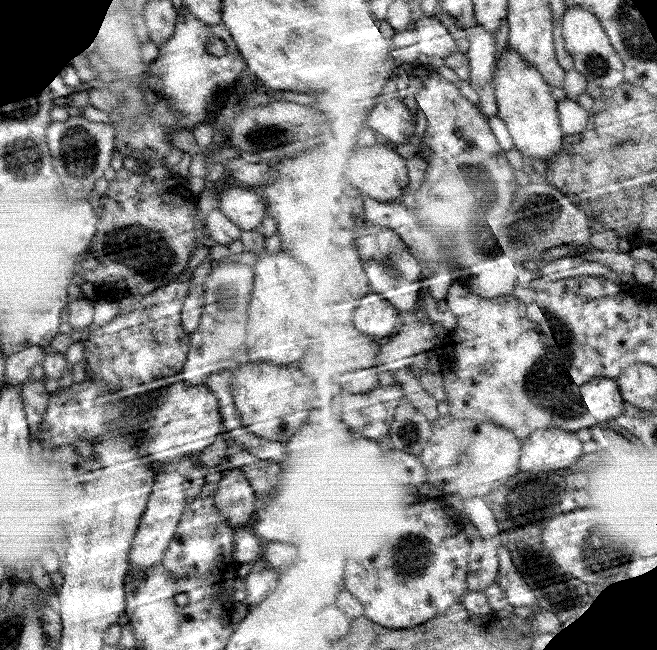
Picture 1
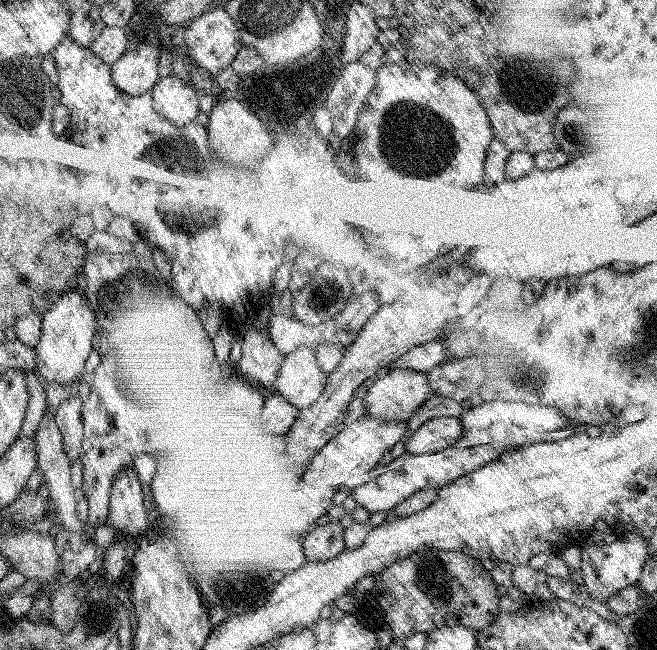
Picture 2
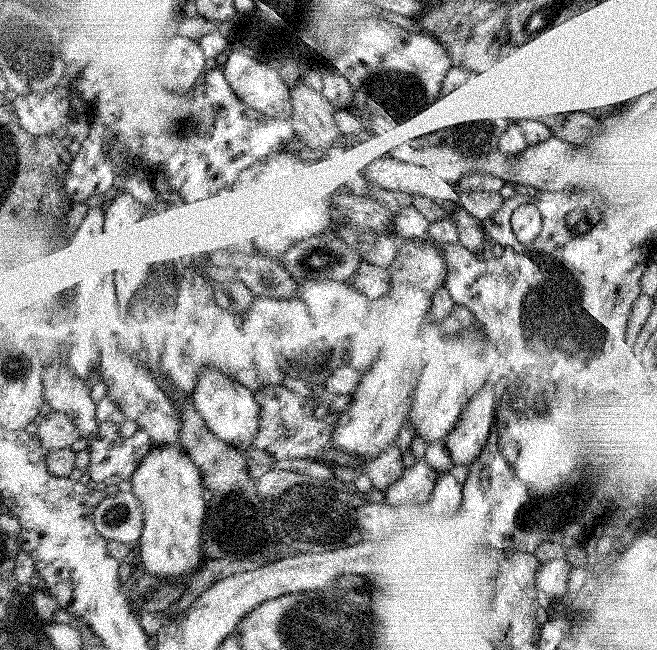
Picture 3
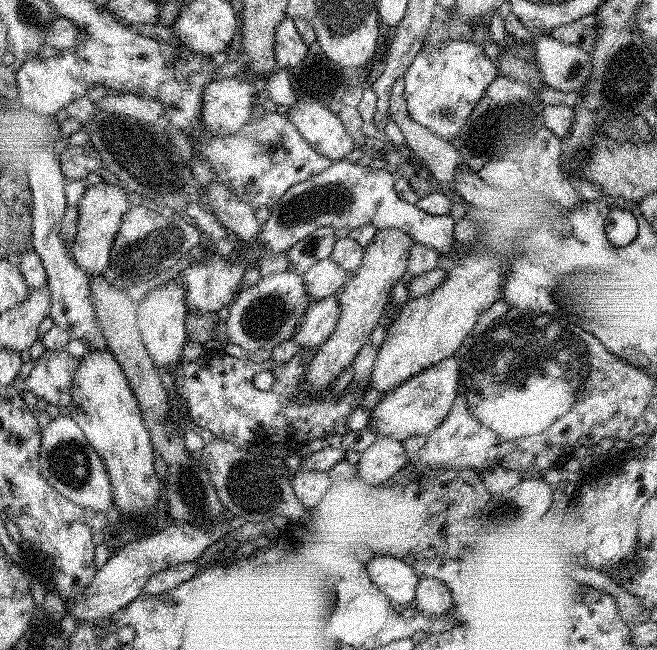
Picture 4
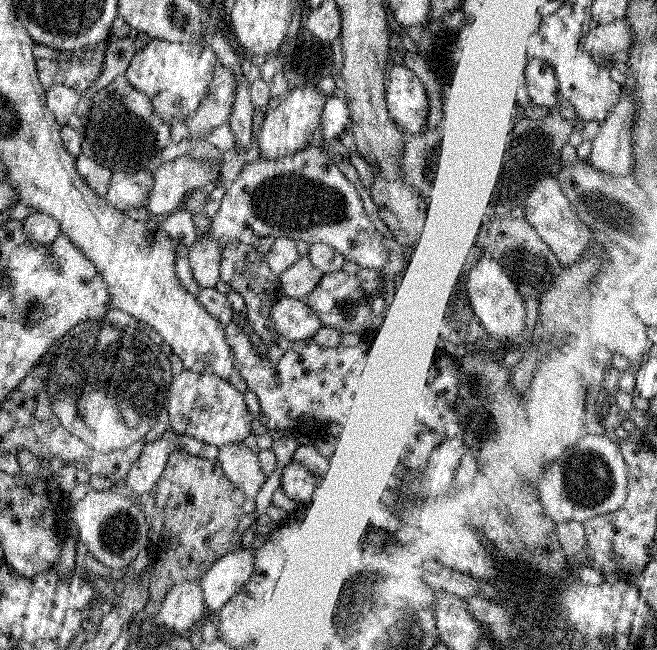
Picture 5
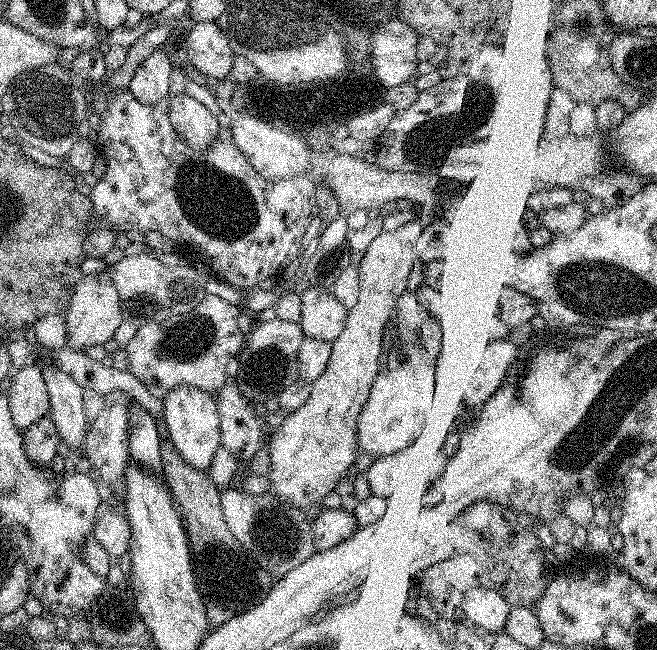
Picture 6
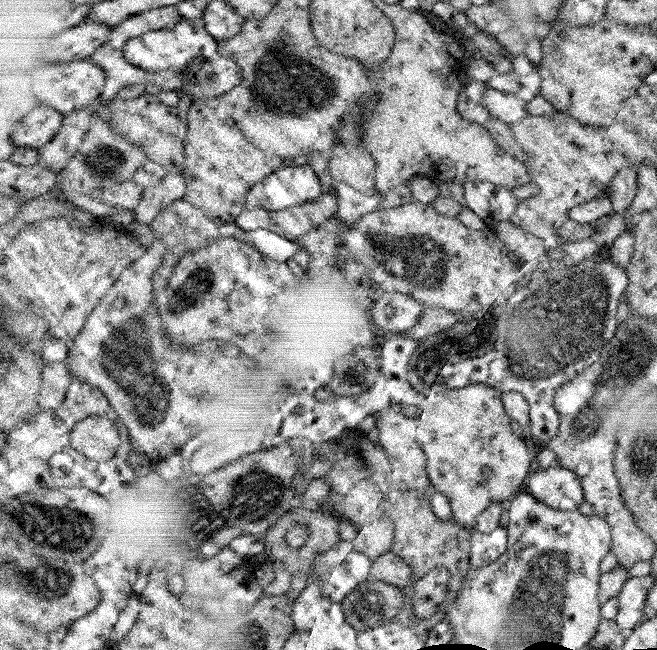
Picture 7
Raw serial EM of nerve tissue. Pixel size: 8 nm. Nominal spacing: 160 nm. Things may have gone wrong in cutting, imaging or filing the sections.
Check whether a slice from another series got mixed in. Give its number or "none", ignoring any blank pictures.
7

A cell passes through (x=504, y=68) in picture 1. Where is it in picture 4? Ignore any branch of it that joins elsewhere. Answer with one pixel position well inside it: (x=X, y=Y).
(x=103, y=210)

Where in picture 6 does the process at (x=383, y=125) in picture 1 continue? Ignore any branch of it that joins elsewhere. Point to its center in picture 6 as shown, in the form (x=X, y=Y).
(x=146, y=446)

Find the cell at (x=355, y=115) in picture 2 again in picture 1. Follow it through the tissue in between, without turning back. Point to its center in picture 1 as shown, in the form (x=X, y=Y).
(x=482, y=562)

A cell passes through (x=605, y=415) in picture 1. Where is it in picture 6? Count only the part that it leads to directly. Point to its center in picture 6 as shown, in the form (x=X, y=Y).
(x=193, y=120)

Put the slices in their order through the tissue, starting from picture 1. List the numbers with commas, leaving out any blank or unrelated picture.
1, 2, 6, 3, 4, 5

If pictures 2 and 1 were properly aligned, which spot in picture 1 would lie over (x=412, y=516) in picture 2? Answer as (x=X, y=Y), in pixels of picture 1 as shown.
(x=194, y=291)

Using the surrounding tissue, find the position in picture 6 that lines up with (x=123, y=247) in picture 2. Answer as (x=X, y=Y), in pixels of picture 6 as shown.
(x=148, y=252)

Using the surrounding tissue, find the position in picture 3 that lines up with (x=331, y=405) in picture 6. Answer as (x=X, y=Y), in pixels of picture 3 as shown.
(x=374, y=397)

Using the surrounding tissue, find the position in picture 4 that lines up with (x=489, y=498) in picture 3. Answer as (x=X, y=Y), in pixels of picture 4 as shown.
(x=447, y=446)

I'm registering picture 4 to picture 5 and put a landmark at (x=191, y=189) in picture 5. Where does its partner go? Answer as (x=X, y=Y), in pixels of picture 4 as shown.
(x=433, y=179)

